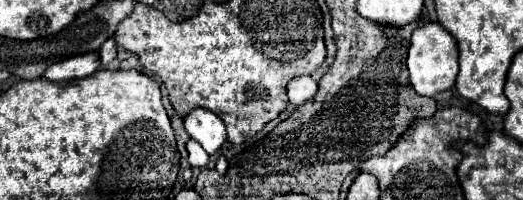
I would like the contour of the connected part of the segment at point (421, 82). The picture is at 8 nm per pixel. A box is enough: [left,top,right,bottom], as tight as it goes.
[407,22,459,96]

